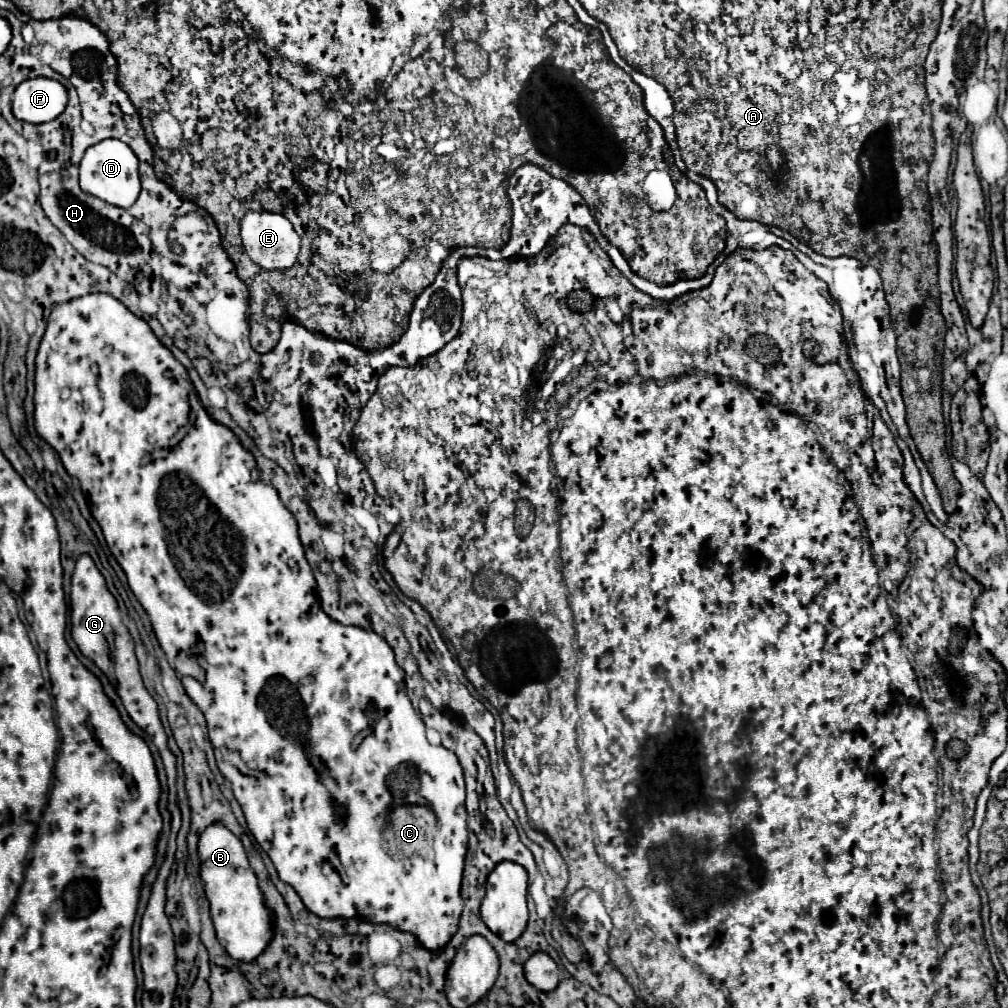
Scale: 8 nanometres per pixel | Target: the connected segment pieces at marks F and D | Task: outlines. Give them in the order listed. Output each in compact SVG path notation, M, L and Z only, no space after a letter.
M36 77L20 83L12 95L12 113L26 123L56 119L68 103L68 91L60 81Z
M104 139L104 141L88 147L84 153L84 159L80 163L80 187L86 193L90 193L110 205L116 205L122 209L132 207L140 195L138 157L120 139Z

